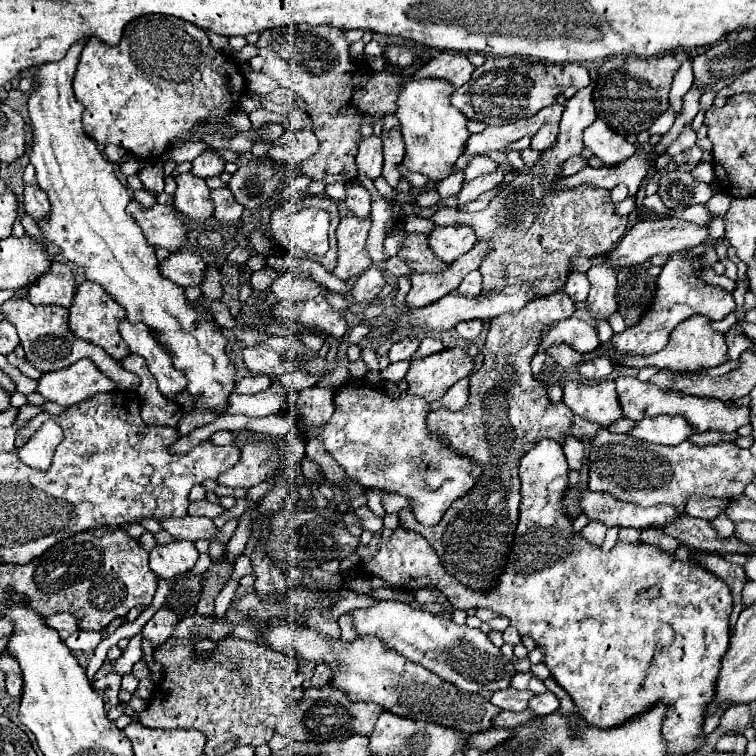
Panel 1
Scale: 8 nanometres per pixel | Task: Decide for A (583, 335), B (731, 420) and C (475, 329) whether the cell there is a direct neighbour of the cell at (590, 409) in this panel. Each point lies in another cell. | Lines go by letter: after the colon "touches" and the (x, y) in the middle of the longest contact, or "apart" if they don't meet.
A: apart
B: touches (618, 398)
C: apart

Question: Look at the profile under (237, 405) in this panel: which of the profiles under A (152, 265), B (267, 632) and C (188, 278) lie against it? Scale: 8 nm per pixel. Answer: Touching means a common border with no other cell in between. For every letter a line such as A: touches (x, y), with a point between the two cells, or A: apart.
A: touches (227, 402)
B: apart
C: apart

